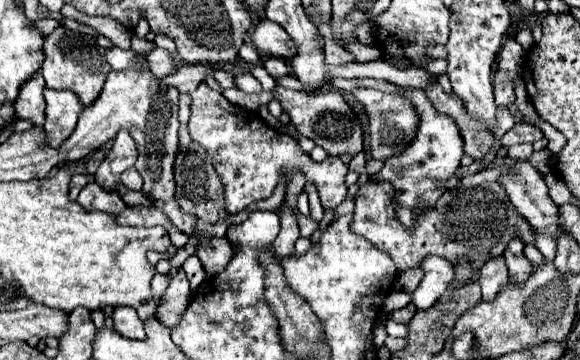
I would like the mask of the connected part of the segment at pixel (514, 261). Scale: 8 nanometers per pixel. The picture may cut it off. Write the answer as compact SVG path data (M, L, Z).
M513 240L505 252L505 262L507 262L507 268L509 268L509 276L513 280L515 286L521 286L527 276L531 276L533 272L533 264L525 258L523 254L523 244L521 240Z

